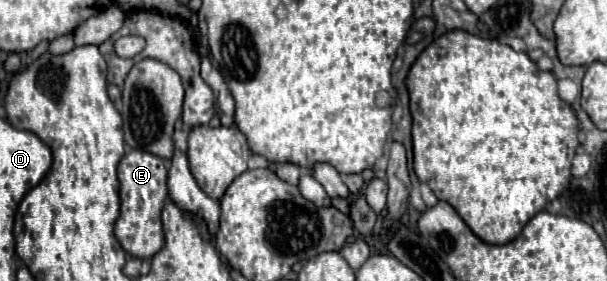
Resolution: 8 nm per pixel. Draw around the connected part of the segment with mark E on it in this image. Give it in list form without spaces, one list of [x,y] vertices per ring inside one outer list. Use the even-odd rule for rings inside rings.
[[[132,149],[130,153],[126,153],[118,165],[122,207],[120,207],[120,217],[114,225],[114,233],[122,249],[134,257],[150,259],[154,253],[158,253],[164,247],[160,211],[168,197],[166,177],[168,171],[164,167],[164,159],[140,149]]]

